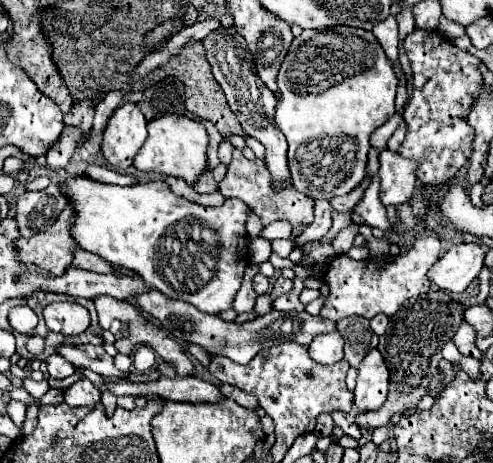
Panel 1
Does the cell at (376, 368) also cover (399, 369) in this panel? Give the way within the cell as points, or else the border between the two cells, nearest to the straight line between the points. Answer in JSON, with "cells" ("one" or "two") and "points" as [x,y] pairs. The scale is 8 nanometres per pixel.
{"cells":"two","points":[[362,412],[380,409],[388,396],[390,372],[383,355],[377,348]]}

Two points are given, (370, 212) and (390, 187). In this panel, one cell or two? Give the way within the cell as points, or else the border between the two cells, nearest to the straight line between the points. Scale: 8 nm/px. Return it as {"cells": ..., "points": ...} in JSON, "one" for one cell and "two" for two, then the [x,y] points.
{"cells":"two","points":[[378,173],[381,179],[379,192],[380,199],[386,207]]}

